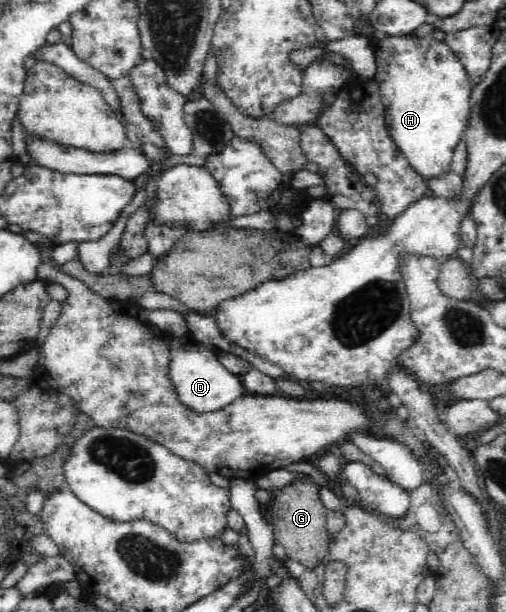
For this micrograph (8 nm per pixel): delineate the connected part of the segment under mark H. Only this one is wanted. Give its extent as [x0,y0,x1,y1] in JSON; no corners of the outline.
[371,34,473,180]

